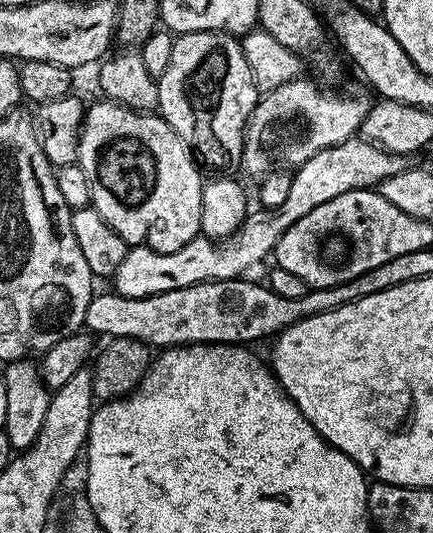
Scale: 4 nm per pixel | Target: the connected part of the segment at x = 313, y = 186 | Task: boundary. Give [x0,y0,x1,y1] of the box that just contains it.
[112,137,407,298]

